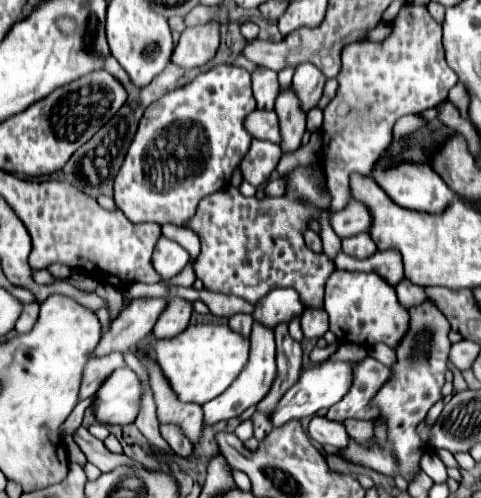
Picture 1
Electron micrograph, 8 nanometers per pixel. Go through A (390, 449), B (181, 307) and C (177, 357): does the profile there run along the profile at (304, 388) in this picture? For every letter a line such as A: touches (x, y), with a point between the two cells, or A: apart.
A: apart
B: apart
C: apart

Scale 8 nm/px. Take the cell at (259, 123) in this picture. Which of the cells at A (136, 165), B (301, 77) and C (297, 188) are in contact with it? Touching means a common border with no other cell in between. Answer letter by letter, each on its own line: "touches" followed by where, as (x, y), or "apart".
A: touches (245, 125)
B: apart
C: apart

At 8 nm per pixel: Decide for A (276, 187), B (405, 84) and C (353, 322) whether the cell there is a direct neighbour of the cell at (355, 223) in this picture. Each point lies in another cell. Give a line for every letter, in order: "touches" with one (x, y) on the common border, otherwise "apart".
A: apart
B: touches (343, 207)
C: apart

